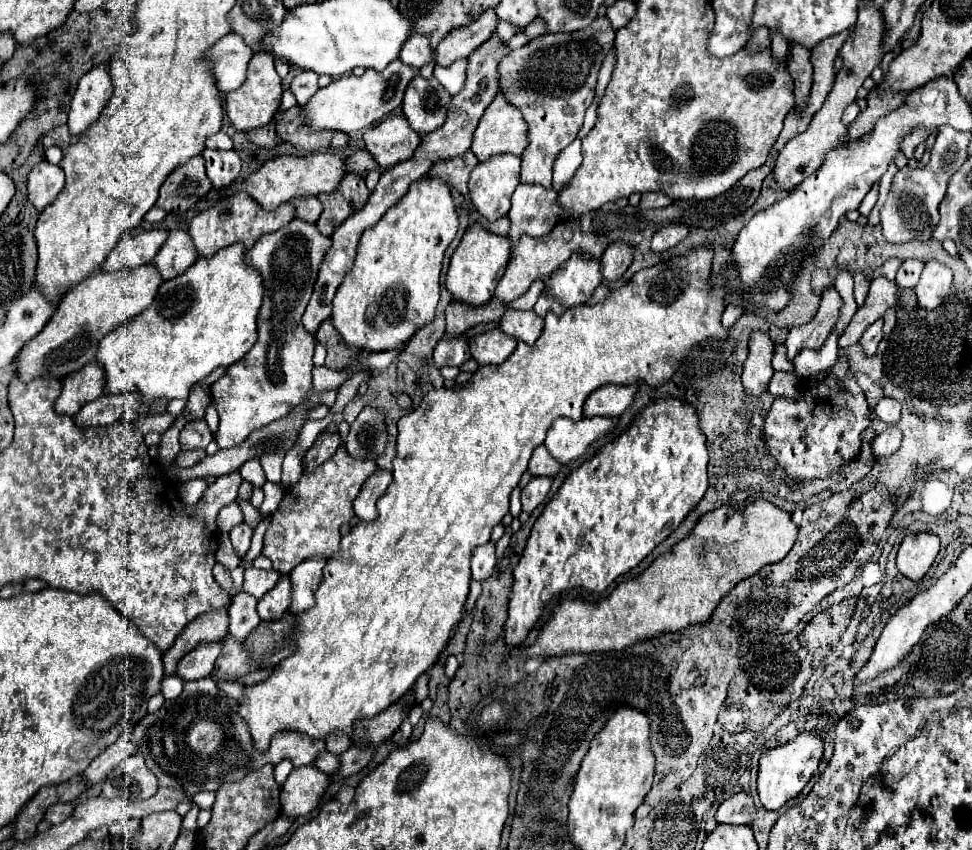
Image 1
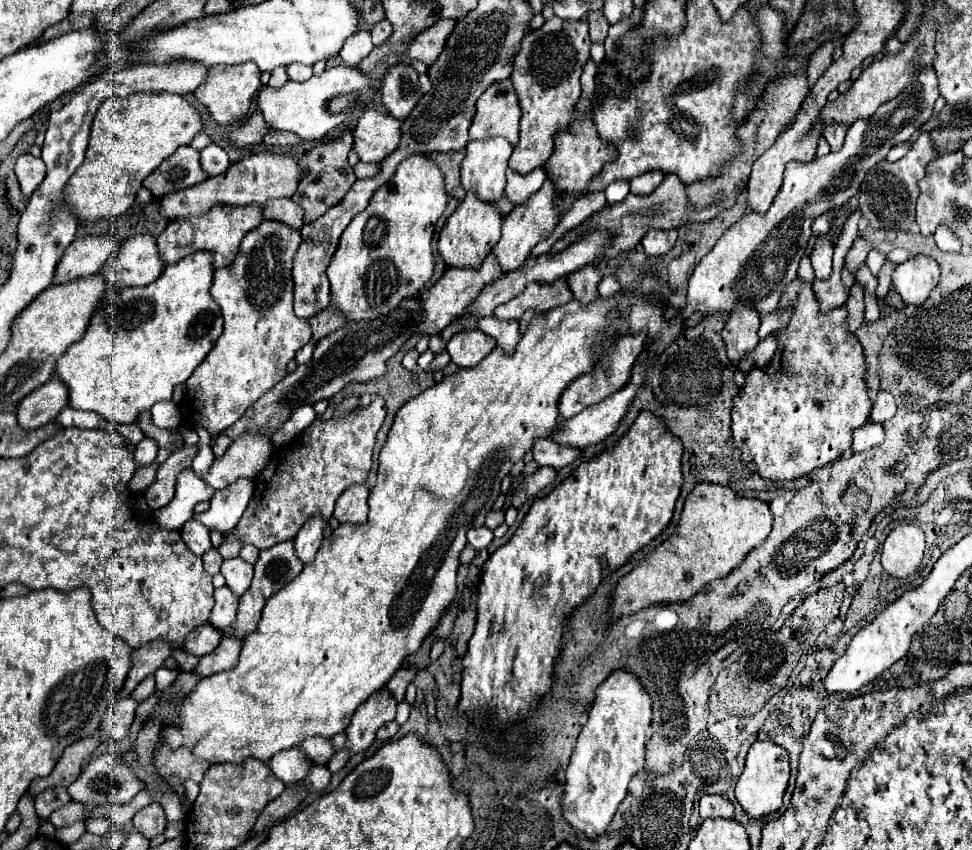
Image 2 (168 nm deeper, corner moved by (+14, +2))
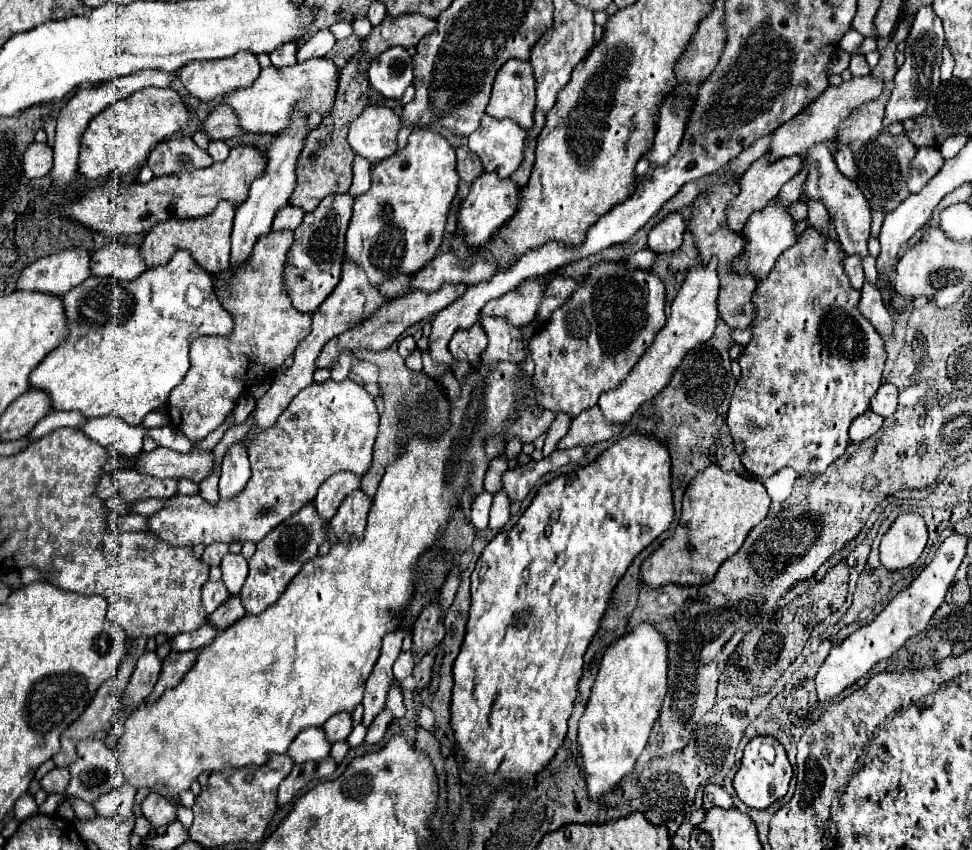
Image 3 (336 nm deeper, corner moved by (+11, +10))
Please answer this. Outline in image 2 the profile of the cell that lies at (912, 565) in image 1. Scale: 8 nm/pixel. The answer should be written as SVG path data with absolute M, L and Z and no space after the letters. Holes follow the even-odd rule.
M916 524L896 526L882 544L882 566L886 574L908 578L922 562L924 532Z

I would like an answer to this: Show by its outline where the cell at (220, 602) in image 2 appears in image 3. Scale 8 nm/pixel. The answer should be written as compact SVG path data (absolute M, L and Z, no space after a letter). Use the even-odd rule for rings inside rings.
M209 580L203 586L203 606L205 606L207 614L215 612L215 608L219 608L219 604L225 604L227 600L229 600L229 592L227 592L223 582Z

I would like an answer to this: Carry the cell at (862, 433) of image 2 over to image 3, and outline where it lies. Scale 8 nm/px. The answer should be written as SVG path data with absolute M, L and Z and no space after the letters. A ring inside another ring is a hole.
M867 410L865 414L861 414L859 418L853 420L853 424L849 428L849 438L851 438L851 442L859 444L859 442L867 440L869 436L873 436L881 426L883 426L883 416Z

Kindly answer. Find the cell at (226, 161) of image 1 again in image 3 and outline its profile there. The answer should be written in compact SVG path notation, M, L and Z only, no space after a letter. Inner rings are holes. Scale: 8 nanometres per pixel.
M213 140L213 142L209 142L209 146L207 146L207 154L211 154L211 158L213 158L215 162L227 160L229 150L231 150L231 148L229 148L223 140Z

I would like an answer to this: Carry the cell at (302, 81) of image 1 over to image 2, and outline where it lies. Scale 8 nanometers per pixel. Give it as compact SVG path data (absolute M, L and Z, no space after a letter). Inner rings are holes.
M304 64L288 66L288 78L292 78L292 80L308 80L310 76L312 76L312 66L304 66Z

